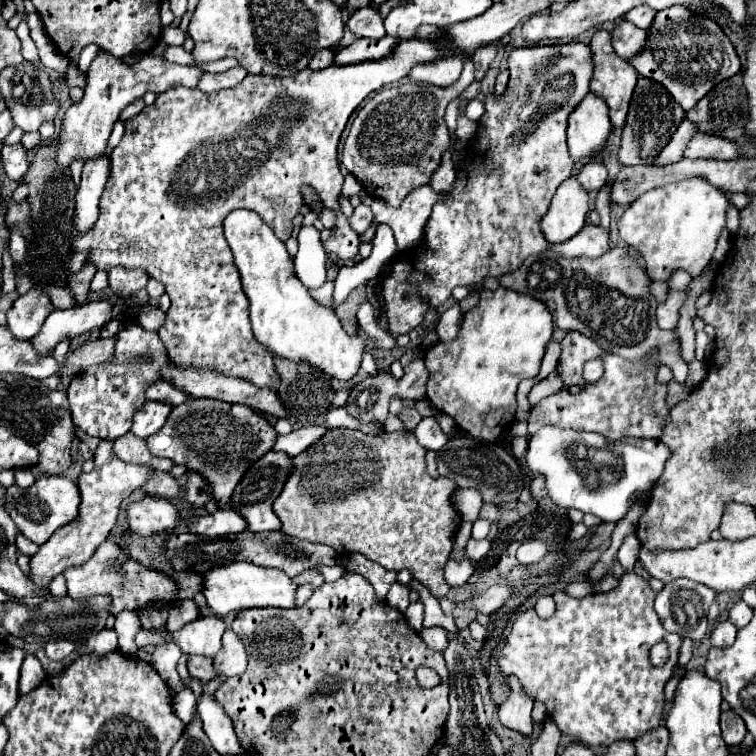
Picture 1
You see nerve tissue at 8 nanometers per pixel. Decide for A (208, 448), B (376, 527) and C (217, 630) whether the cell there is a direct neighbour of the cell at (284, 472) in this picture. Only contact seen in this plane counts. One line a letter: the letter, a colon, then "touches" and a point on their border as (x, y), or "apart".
A: touches (245, 474)
B: touches (280, 494)
C: apart

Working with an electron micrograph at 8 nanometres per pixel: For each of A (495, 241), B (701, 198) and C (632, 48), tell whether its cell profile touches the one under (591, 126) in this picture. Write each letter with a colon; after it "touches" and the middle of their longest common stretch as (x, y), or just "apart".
A: touches (566, 128)
B: apart
C: apart

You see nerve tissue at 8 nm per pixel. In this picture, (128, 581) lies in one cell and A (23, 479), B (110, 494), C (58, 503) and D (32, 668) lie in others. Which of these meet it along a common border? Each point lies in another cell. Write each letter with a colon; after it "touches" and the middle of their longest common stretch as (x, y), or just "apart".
A: apart
B: touches (89, 557)
C: apart
D: apart

